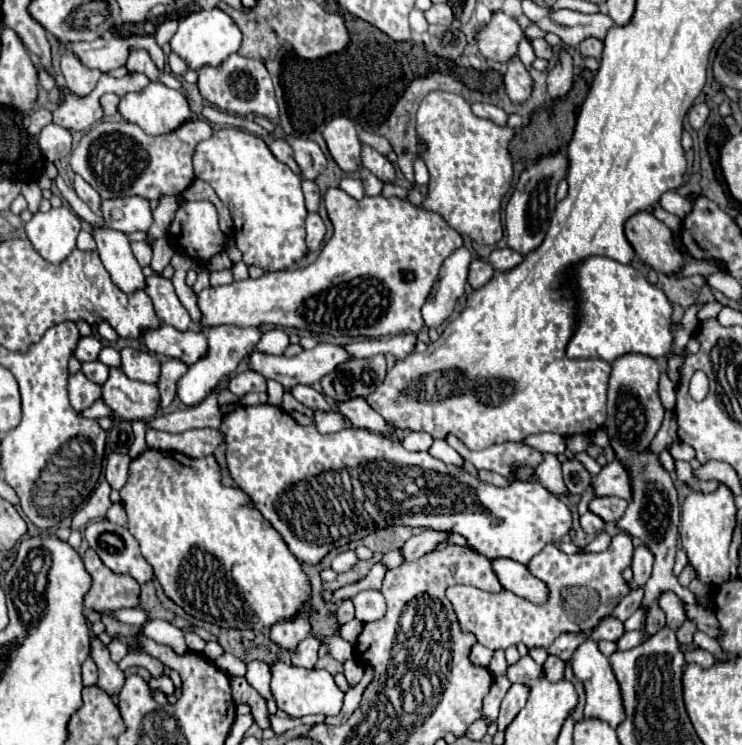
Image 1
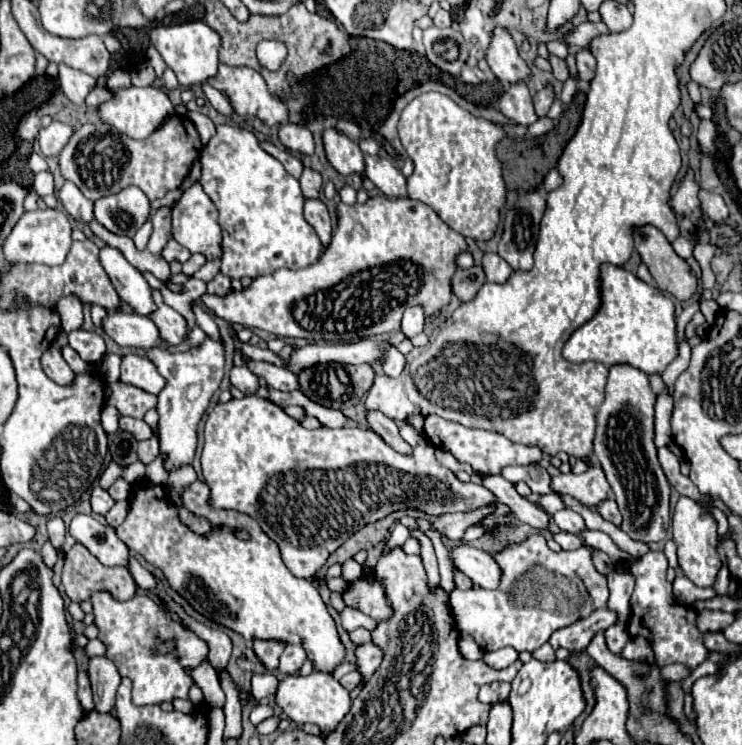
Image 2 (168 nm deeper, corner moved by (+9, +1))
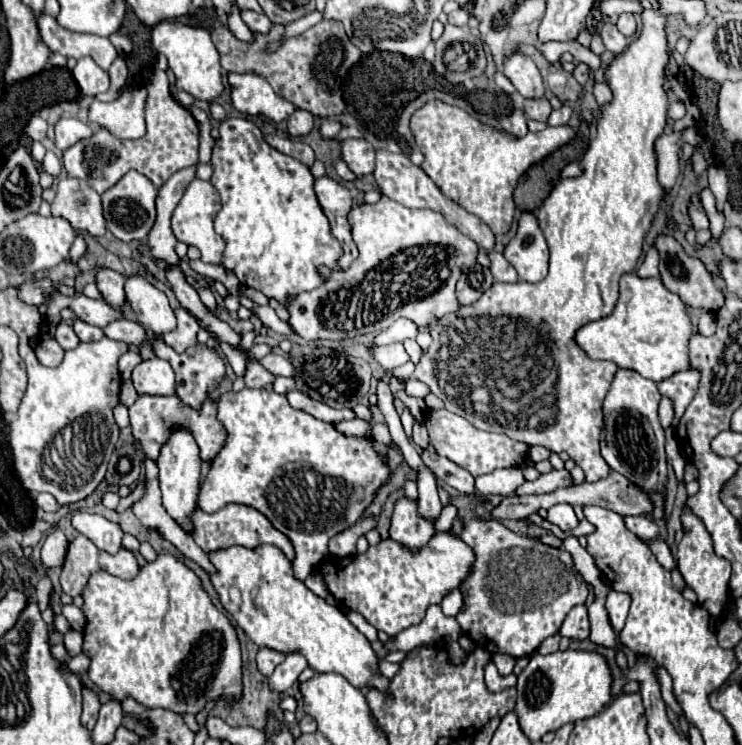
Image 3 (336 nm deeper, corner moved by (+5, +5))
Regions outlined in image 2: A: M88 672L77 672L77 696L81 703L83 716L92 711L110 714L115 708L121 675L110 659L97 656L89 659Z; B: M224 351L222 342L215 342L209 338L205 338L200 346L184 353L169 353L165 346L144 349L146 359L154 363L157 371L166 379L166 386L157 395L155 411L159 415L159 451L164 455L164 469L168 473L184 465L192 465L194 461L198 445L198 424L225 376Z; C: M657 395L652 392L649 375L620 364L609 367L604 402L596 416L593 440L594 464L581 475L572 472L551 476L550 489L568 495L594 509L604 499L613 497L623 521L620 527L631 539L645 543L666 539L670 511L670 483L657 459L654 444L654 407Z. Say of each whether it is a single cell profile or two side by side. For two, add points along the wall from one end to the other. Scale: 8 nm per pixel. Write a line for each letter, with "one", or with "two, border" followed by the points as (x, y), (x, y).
A: two, border (87, 673), (91, 691), (95, 709)
B: one
C: two, border (595, 462), (600, 466), (605, 475), (611, 495)

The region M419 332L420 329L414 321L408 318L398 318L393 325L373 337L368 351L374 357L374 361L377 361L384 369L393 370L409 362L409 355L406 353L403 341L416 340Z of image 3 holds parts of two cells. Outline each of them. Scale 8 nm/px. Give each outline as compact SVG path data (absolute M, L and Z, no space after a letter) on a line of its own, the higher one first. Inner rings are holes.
M398 318L393 325L390 325L390 327L373 337L371 344L381 346L400 343L406 339L416 340L416 335L419 332L420 329L414 321L408 318Z
M403 342L381 346L370 344L368 351L374 357L374 361L377 361L386 370L393 370L409 362L409 355L406 353Z

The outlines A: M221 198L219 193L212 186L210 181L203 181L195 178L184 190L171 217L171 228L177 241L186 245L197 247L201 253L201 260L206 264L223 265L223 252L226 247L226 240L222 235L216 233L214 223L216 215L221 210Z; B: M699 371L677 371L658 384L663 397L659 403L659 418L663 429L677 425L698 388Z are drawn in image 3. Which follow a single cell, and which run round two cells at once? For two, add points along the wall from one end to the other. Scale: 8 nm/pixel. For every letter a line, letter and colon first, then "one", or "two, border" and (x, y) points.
A: one
B: two, border (663, 396), (667, 396), (673, 403), (673, 425)

